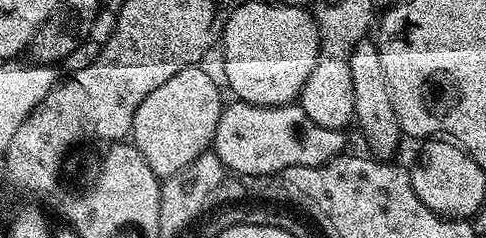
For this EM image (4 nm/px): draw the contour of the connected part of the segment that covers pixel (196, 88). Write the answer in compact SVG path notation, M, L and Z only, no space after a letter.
M196 64L177 72L165 84L160 84L141 100L133 116L130 141L141 152L145 164L153 168L159 179L181 172L185 164L197 160L197 156L208 153L215 141L217 120L225 105L225 98L219 95L219 86Z

